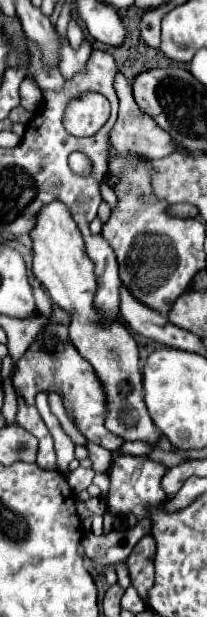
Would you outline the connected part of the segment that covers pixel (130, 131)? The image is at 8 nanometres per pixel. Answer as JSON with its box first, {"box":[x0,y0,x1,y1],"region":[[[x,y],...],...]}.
{"box":[110,71,174,161],"region":[[[120,71],[114,77],[114,89],[120,99],[120,111],[118,111],[116,125],[110,131],[110,161],[114,157],[128,157],[128,155],[148,157],[148,159],[160,159],[160,157],[170,155],[174,151],[174,139],[166,131],[162,131],[150,115],[140,111],[140,107],[136,105],[134,97],[132,97],[130,81]]]}

